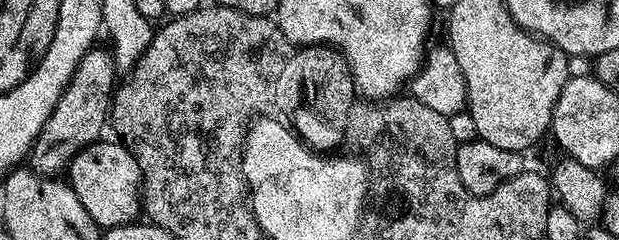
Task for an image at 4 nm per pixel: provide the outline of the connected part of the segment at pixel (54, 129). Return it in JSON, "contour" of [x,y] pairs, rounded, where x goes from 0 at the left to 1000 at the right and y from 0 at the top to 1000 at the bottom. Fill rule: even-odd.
{"contour":[[[147,192],[123,275],[110,358],[90,425],[84,475],[74,488],[61,579],[47,638],[45,683],[66,733],[92,738],[113,696],[113,667],[142,600],[160,596],[165,529],[173,529],[178,421],[187,363],[184,221]]]}

